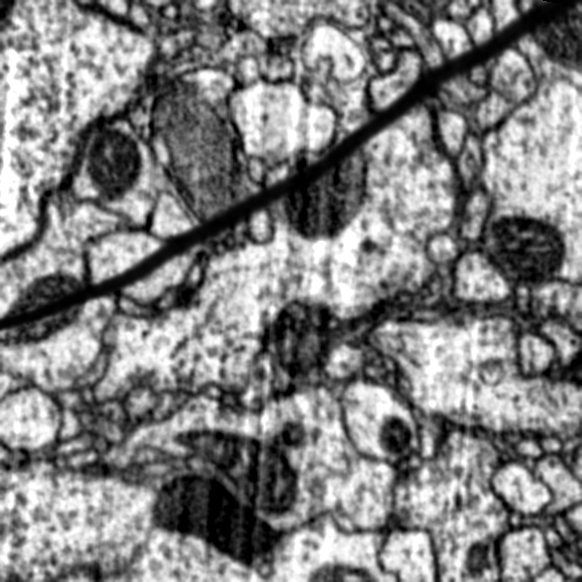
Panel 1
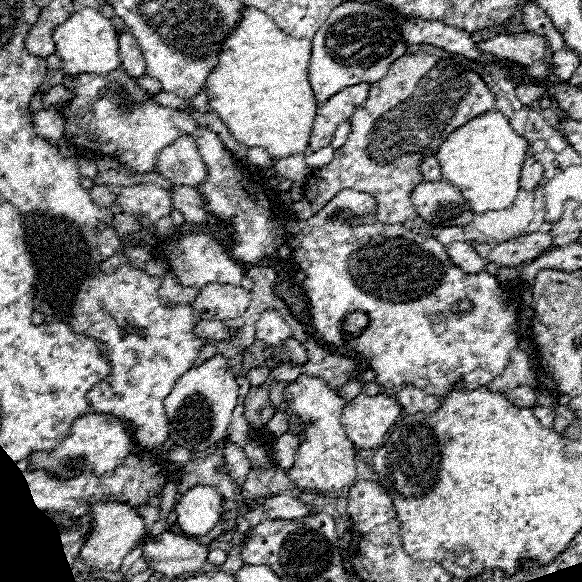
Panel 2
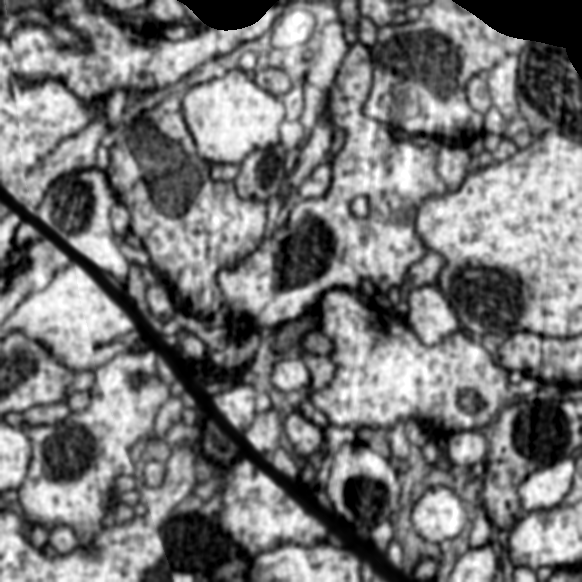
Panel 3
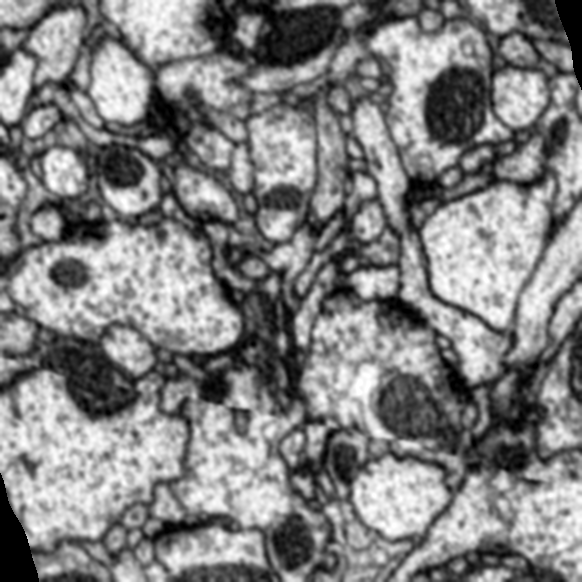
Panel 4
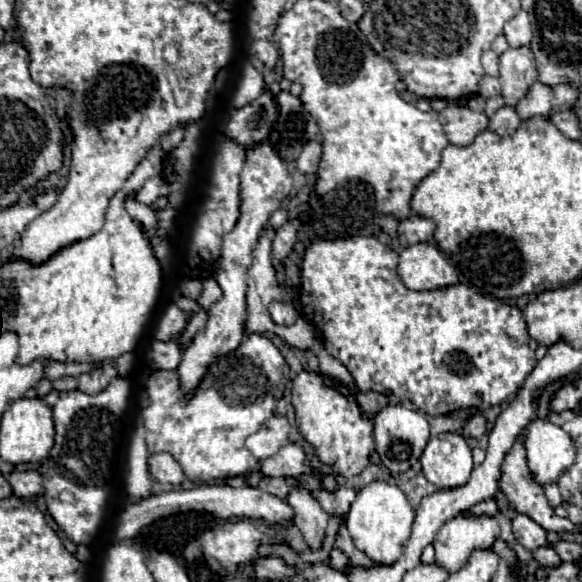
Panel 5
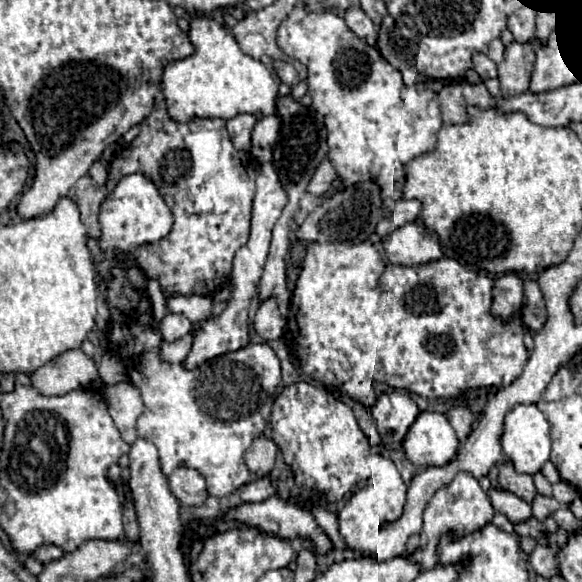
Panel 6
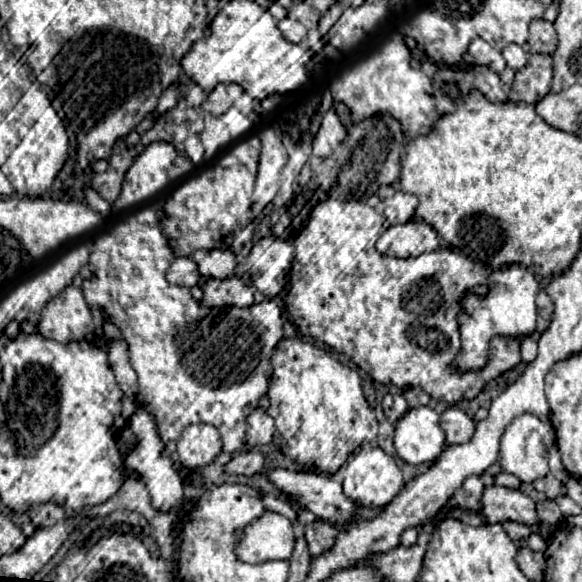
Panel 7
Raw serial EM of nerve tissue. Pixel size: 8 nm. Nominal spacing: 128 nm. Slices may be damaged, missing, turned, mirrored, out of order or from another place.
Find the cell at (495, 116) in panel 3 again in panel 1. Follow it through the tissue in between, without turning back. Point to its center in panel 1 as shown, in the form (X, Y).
(513, 78)

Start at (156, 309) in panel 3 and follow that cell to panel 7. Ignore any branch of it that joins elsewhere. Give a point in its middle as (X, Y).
(216, 263)

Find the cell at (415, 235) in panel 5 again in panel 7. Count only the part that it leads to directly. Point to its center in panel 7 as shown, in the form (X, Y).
(401, 208)

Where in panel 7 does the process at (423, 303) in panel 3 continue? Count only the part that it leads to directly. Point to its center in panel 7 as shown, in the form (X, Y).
(410, 241)

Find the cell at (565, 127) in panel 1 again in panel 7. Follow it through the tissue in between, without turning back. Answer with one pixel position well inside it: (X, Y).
(497, 182)

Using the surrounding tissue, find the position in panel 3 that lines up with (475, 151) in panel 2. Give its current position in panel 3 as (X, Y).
(222, 131)

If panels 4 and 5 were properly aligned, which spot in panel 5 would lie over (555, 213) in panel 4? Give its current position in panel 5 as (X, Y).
(26, 312)

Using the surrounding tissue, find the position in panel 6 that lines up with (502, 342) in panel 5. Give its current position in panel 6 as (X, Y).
(498, 326)

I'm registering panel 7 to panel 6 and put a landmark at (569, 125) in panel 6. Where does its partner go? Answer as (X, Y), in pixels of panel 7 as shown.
(580, 128)

